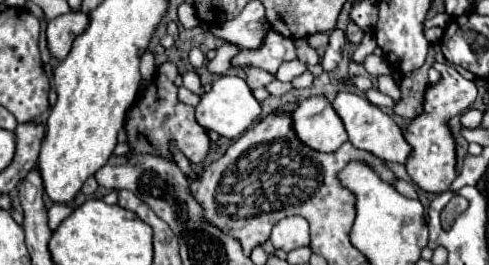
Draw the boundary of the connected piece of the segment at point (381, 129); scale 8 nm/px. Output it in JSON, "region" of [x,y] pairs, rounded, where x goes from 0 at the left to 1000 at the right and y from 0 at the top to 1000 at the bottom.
{"region":[[[701,340],[677,377],[677,400],[693,430],[693,445],[701,453],[701,475],[714,506],[714,536],[726,558],[751,566],[751,574],[759,574],[763,589],[771,589],[787,611],[828,611],[832,604],[840,551],[828,536],[820,483],[808,468],[808,453],[796,430],[787,430],[779,408],[763,400],[751,370]]]}

